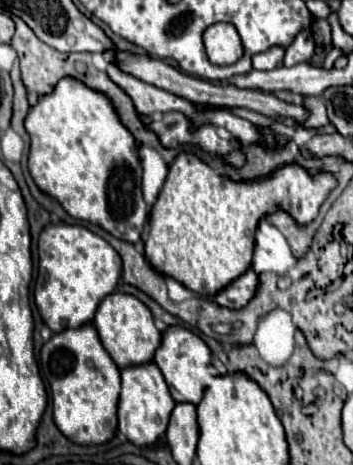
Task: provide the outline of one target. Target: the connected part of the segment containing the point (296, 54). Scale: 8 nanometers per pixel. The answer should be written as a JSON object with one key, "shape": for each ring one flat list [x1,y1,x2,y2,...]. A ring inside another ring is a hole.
{"shape":[[305,29,296,36,296,40,292,42,292,46,286,48,286,56,284,56,284,66,294,66,298,62,306,62,310,60,310,56,314,54,314,38,310,29]]}

